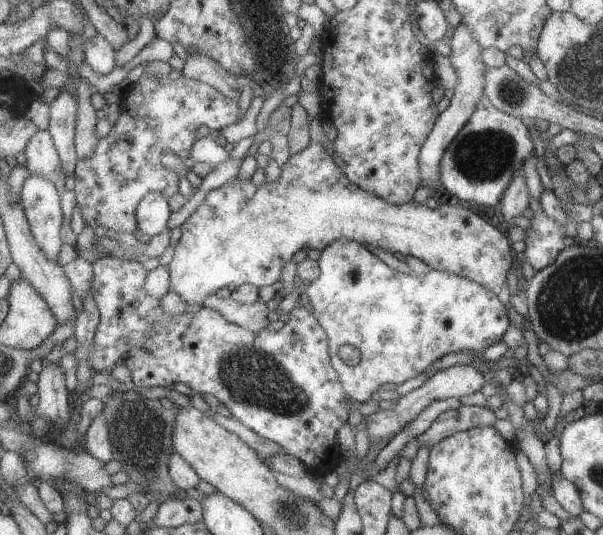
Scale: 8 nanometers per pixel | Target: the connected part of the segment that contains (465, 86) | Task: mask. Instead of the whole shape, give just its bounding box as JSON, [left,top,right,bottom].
[418,21,487,195]

